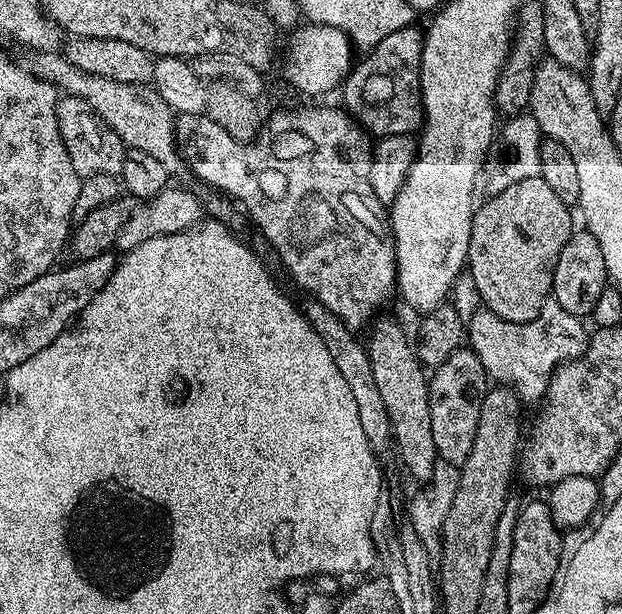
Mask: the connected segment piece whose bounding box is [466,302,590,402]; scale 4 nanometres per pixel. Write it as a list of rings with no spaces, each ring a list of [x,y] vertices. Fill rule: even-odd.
[[[545,302],[538,318],[529,324],[515,324],[498,318],[490,311],[479,310],[466,324],[466,340],[472,352],[478,354],[485,372],[493,381],[507,386],[521,401],[545,399],[553,372],[565,360],[576,360],[584,352],[590,336],[584,333],[585,321],[567,313],[555,302]]]

